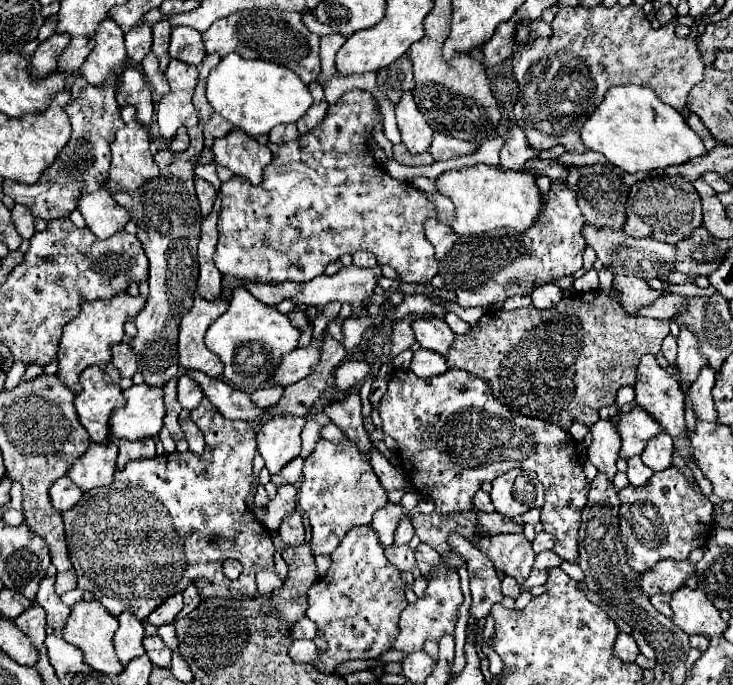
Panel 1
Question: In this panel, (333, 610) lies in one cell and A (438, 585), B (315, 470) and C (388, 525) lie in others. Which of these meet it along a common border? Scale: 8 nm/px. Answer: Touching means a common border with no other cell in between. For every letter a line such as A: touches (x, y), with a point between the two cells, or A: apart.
A: touches (398, 626)
B: touches (345, 534)
C: touches (377, 536)

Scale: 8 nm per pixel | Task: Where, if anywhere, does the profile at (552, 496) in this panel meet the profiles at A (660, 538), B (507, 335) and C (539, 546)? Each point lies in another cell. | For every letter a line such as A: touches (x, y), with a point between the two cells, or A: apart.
A: apart
B: touches (504, 403)
C: touches (552, 536)

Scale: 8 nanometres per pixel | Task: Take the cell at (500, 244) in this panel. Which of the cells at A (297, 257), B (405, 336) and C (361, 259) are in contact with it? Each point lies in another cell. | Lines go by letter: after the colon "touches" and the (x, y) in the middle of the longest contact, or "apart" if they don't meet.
A: touches (430, 243)
B: apart
C: apart

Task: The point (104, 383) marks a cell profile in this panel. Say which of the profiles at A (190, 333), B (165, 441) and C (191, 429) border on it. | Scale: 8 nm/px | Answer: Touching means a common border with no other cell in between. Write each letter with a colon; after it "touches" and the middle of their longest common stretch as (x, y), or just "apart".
A: apart
B: apart
C: apart

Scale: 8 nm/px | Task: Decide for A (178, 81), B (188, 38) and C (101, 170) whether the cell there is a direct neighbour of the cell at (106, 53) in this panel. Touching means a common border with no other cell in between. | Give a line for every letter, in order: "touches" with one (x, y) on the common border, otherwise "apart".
A: apart
B: apart
C: touches (102, 81)

